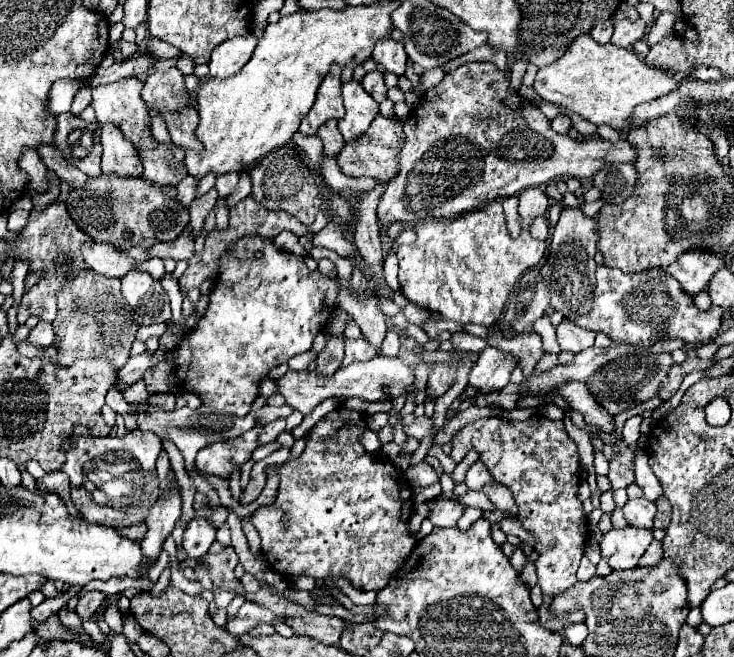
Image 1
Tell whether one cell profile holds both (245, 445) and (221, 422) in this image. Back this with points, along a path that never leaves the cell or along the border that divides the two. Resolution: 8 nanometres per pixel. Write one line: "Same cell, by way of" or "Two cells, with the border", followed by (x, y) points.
Two cells, with the border (195, 467), (196, 454), (201, 449), (207, 447), (207, 445), (236, 439), (258, 424), (263, 424), (264, 426)

